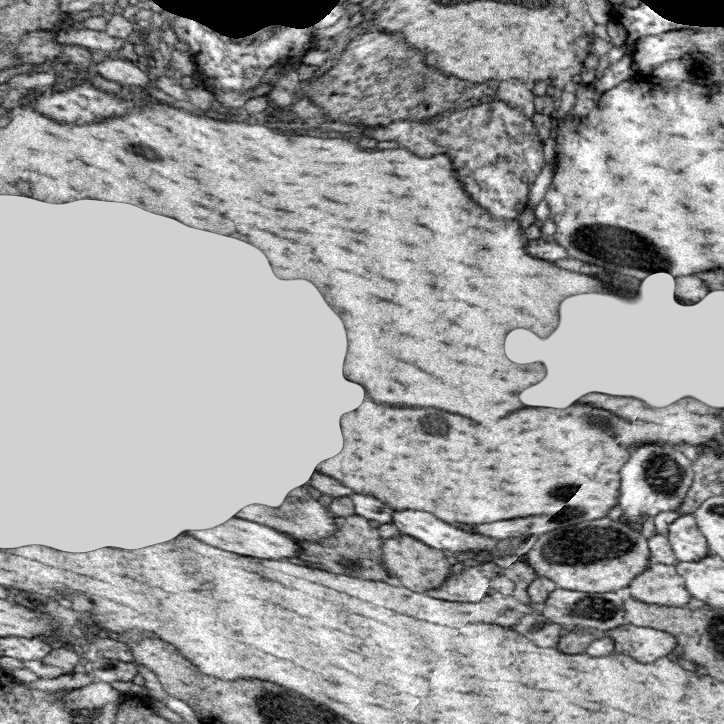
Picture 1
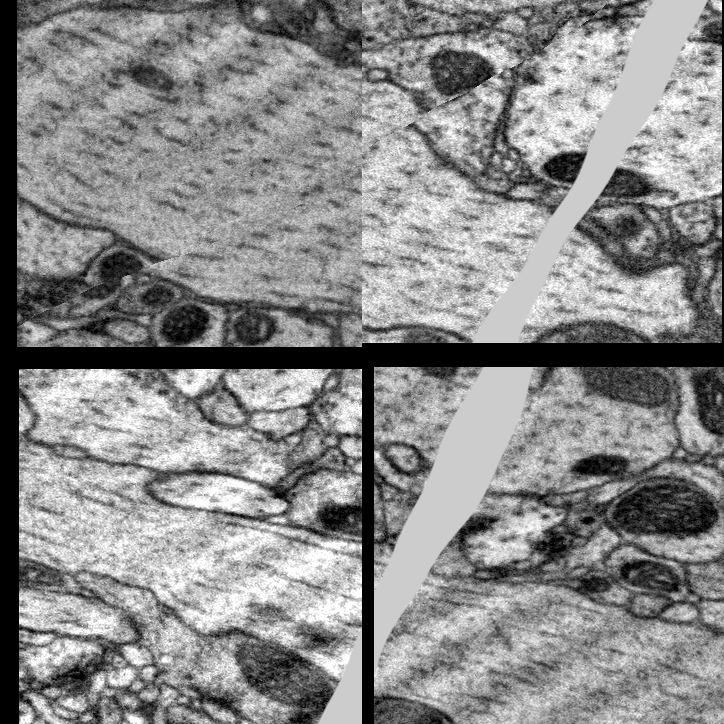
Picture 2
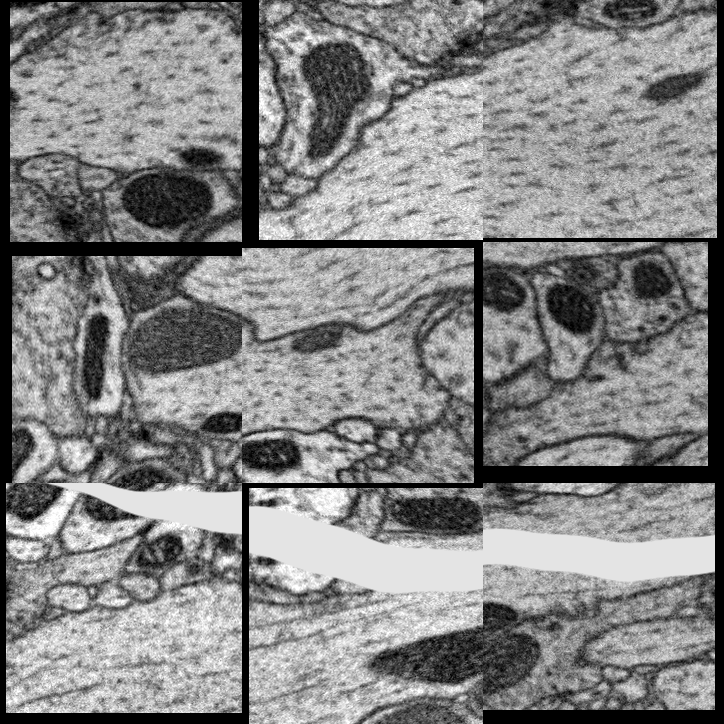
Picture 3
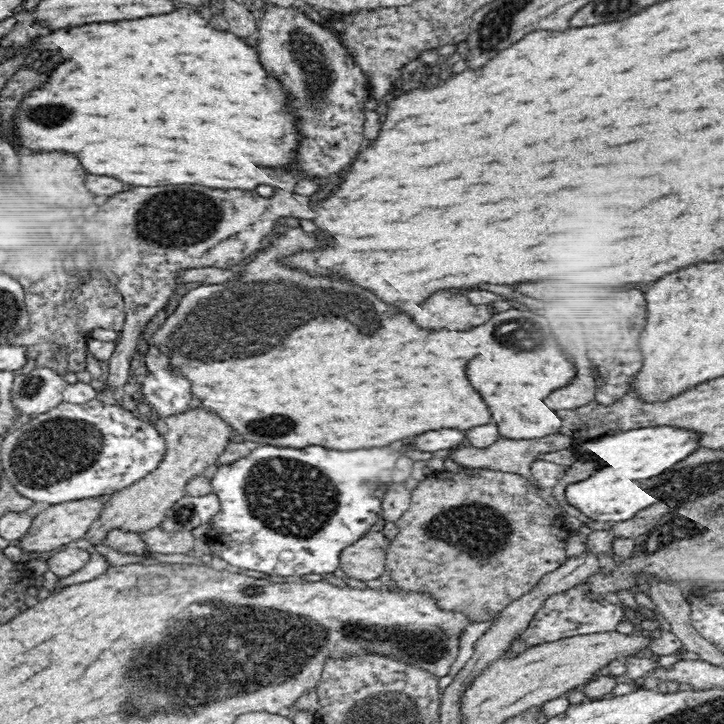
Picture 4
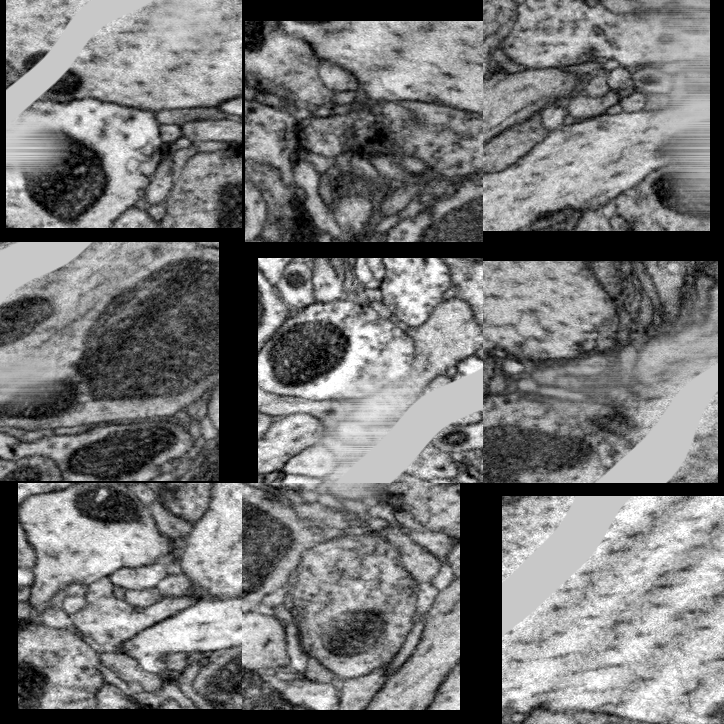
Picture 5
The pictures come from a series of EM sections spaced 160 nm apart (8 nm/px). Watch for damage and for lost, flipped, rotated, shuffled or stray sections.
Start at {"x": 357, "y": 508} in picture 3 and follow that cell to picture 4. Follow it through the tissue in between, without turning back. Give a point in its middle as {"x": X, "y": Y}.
{"x": 365, "y": 560}

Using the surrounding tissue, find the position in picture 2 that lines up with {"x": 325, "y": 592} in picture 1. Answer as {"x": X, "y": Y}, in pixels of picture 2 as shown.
{"x": 334, "y": 556}

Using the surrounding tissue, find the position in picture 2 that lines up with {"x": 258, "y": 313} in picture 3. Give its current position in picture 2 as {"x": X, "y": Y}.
{"x": 472, "y": 299}

